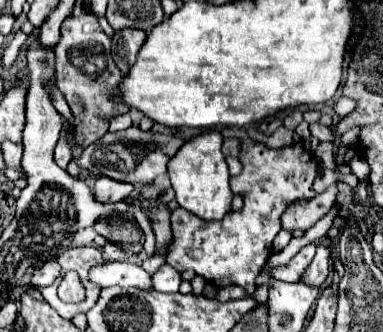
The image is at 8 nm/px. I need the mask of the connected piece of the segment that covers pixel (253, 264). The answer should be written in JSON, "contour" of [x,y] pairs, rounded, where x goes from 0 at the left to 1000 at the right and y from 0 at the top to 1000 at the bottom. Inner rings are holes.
{"contour":[[[624,392],[624,398],[629,398],[624,416],[634,422],[634,458],[629,458],[634,518],[624,530],[603,536],[603,572],[640,596],[640,620],[624,639],[608,639],[608,633],[593,639],[587,657],[572,669],[530,669],[525,657],[509,657],[509,645],[499,645],[488,633],[473,633],[473,627],[457,633],[452,639],[452,723],[441,741],[436,789],[467,819],[504,813],[572,867],[593,861],[593,855],[614,855],[614,861],[640,867],[645,880],[661,880],[661,867],[666,867],[661,849],[666,849],[676,813],[702,783],[713,717],[734,693],[734,645],[749,633],[749,620],[765,602],[804,602],[804,584],[817,584],[817,551],[833,518],[833,500],[820,476],[791,476],[786,467],[781,476],[731,473],[728,458],[796,458],[786,434],[765,434],[765,440],[744,440],[744,446],[718,452],[718,446],[697,446],[687,428],[655,422],[640,392]]]}

